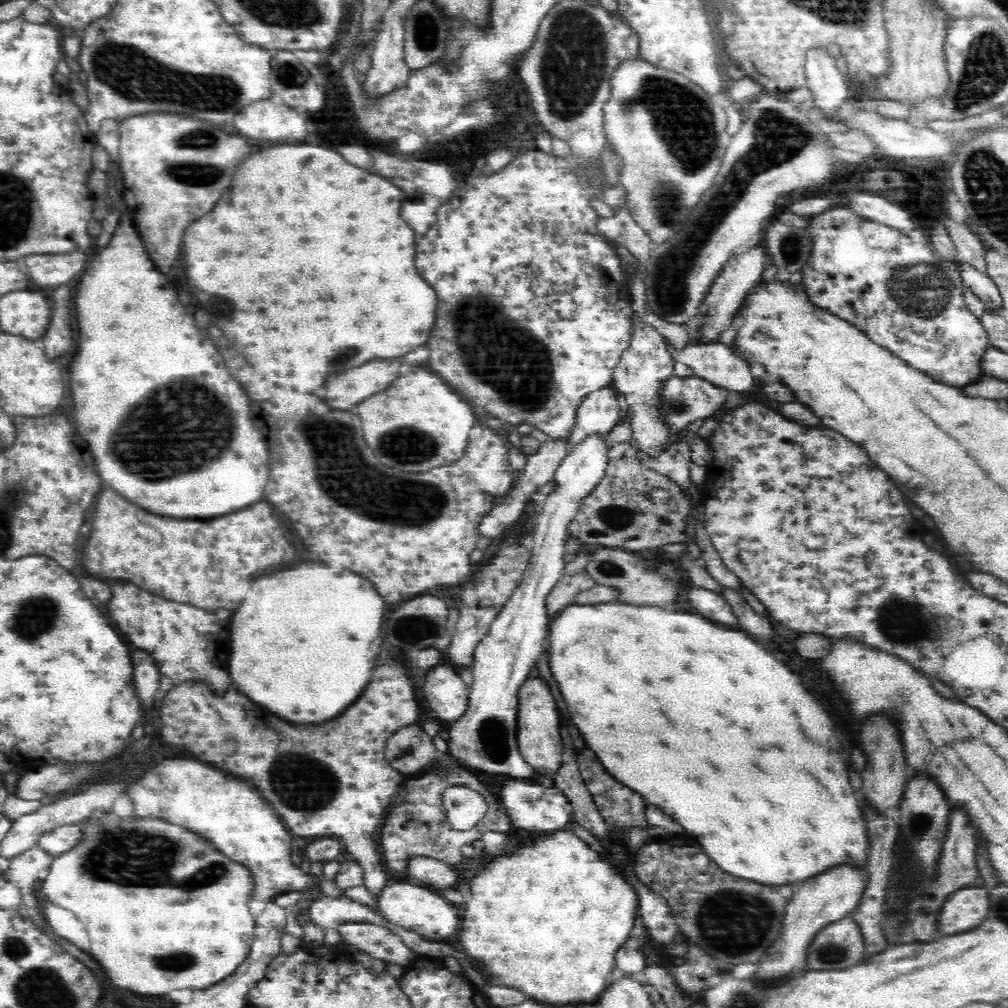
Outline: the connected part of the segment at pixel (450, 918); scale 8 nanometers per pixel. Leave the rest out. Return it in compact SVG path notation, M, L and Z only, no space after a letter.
M404 878L404 881L386 885L376 899L381 916L396 926L420 934L422 938L440 940L446 936L455 937L460 930L462 916L457 912L457 908L436 894L430 886L427 887L414 880Z

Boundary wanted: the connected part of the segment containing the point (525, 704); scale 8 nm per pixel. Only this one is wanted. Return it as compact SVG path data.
M540 676L526 679L518 690L518 748L524 760L542 777L551 779L556 770L563 765L562 726L554 694Z

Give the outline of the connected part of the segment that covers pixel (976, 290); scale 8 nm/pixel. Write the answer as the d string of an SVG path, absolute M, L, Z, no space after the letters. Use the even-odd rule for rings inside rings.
M958 261L956 269L963 284L966 284L968 288L972 288L971 291L980 298L986 308L994 309L1002 314L1003 305L1000 291L986 273L980 272L972 264L962 261Z

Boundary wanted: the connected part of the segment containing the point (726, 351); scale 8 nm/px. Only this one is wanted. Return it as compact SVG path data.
M720 341L690 342L684 350L673 352L676 362L687 364L698 378L734 393L748 392L759 381L731 345Z

